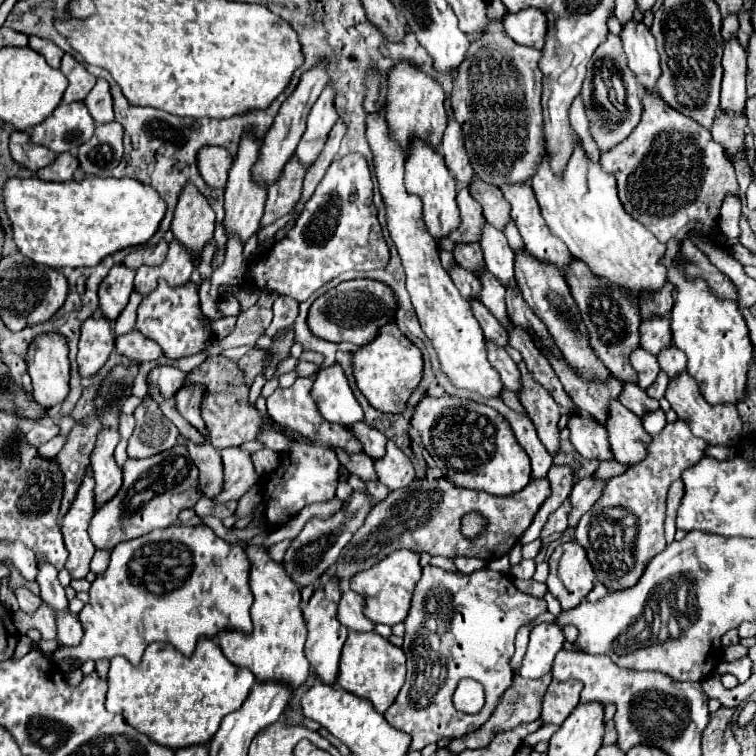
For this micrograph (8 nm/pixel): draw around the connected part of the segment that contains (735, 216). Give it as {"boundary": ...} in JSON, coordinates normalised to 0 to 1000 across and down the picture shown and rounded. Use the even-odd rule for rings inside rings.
{"boundary":[[[962,259],[954,275],[954,304],[962,315],[975,315],[980,310],[978,286],[980,286],[980,265]]]}

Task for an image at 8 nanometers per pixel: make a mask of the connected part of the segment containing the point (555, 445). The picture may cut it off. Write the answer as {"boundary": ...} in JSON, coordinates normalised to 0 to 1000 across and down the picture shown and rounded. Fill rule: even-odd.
{"boundary":[[[687,481],[689,489],[689,505],[692,516],[687,519],[687,529],[694,537],[700,553],[708,561],[708,569],[713,574],[713,582],[724,593],[724,598],[734,606],[742,598],[742,582],[739,582],[739,566],[737,556],[742,550],[742,540],[734,534],[734,529],[726,524],[726,519],[700,497],[700,489],[694,481]]]}

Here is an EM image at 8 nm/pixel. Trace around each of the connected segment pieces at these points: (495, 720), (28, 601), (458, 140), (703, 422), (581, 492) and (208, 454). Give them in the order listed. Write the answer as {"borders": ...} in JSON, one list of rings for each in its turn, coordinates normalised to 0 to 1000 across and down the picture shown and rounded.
{"borders":[[[[729,889],[721,892],[718,897],[710,897],[710,899],[694,899],[692,894],[681,894],[679,897],[679,905],[673,907],[673,913],[668,913],[668,918],[663,921],[663,931],[657,931],[655,942],[649,944],[649,950],[636,960],[631,963],[631,968],[623,968],[620,974],[612,974],[612,976],[602,976],[597,979],[597,984],[591,987],[599,997],[607,997],[612,992],[620,992],[620,989],[639,989],[642,984],[647,984],[647,979],[652,979],[652,974],[657,968],[671,968],[673,963],[684,963],[689,958],[700,958],[705,952],[713,952],[716,947],[716,923],[724,913],[729,902]]],[[[22,778],[20,780],[20,788],[25,794],[25,804],[33,810],[33,812],[44,812],[52,802],[54,802],[54,791],[46,788],[41,780],[36,778]]],[[[594,159],[594,167],[589,172],[589,180],[586,180],[586,188],[583,188],[581,198],[583,198],[586,209],[589,209],[591,222],[599,228],[602,238],[620,246],[626,241],[626,235],[628,235],[628,228],[626,228],[626,222],[620,217],[618,201],[615,201],[615,193],[612,193],[610,167],[602,159]]],[[[906,492],[901,495],[893,505],[885,505],[880,526],[885,529],[888,540],[896,545],[901,556],[909,556],[914,571],[919,577],[927,577],[935,587],[940,590],[975,590],[980,579],[980,553],[975,548],[975,540],[962,534],[962,537],[940,537],[930,529],[922,505]]],[[[771,632],[758,643],[755,656],[753,656],[755,675],[750,680],[753,698],[761,698],[769,683],[784,672],[790,659],[795,656],[795,648],[798,648],[798,638],[790,638],[784,632]]],[[[237,577],[237,587],[247,590],[255,611],[263,619],[263,646],[274,659],[284,659],[295,640],[295,614],[290,598],[274,585],[271,590],[258,590],[255,585]]]]}

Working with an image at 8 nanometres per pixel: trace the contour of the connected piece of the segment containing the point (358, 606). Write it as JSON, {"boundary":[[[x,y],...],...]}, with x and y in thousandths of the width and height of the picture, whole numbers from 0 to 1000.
{"boundary":[[[454,780],[451,794],[448,794],[448,807],[446,807],[446,817],[454,828],[459,828],[459,833],[470,833],[470,836],[491,836],[496,831],[496,825],[483,817],[480,812],[480,788],[475,788],[467,780]]]}

